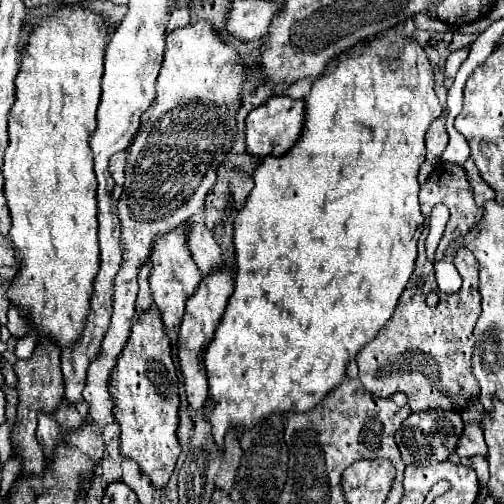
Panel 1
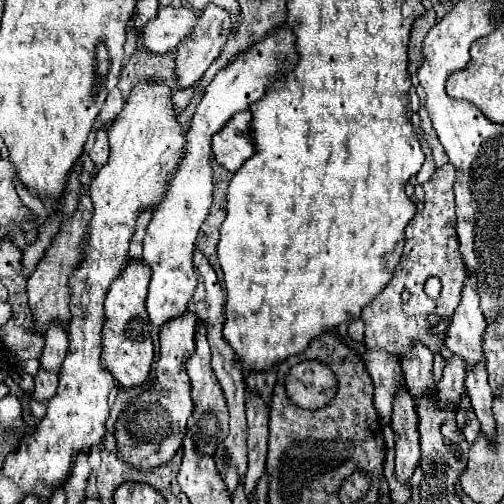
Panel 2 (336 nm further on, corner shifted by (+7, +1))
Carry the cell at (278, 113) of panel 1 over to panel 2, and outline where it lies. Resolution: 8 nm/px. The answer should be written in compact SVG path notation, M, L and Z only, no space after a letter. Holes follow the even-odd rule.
M241 111L235 113L233 119L213 137L211 149L215 159L227 169L235 171L239 169L245 159L249 159L255 153L253 141L249 139L249 127L251 125L251 113Z

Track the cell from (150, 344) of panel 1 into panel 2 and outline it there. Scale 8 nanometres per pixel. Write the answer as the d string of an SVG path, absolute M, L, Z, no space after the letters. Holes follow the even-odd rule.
M129 261L125 271L111 285L105 299L105 325L103 325L103 353L101 363L113 375L121 389L133 389L149 379L153 363L153 341L149 333L149 317L145 311L147 285L151 269L143 261Z

